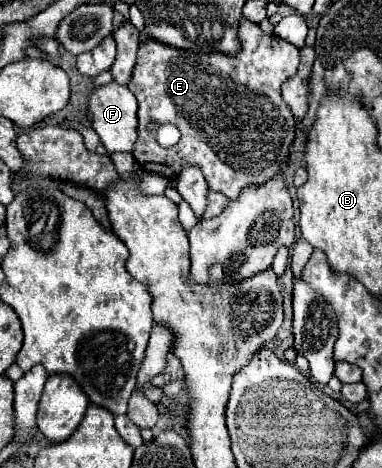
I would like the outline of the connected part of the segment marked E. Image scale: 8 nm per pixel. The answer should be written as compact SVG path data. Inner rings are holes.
M242 18L238 26L240 54L224 56L224 54L192 54L188 50L176 50L172 46L164 46L156 42L152 36L140 44L138 62L132 70L132 78L128 88L138 98L138 142L134 148L134 158L144 172L160 174L168 180L180 176L180 170L188 166L198 166L214 192L222 192L230 200L236 200L238 194L246 186L264 184L276 176L280 166L288 160L290 144L294 140L296 120L290 108L282 102L280 86L284 80L292 78L300 64L300 50L278 38L276 34L264 34L258 24ZM172 122L178 126L182 138L172 148L158 146L154 134L148 132L150 124L166 124Z

